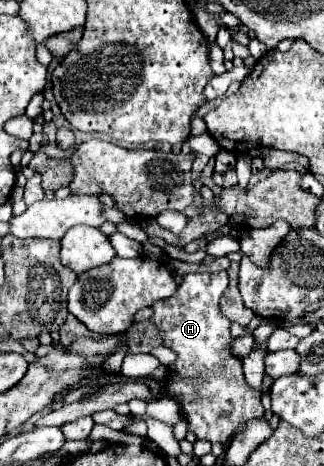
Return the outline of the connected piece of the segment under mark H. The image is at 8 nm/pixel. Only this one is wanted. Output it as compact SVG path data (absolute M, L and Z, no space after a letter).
M227 271L189 273L183 277L175 295L153 303L153 317L165 347L175 351L177 359L169 365L167 393L179 399L187 429L211 443L229 443L233 433L251 419L263 417L261 391L249 387L243 377L243 361L231 353L229 319L221 315L219 299L229 285Z

